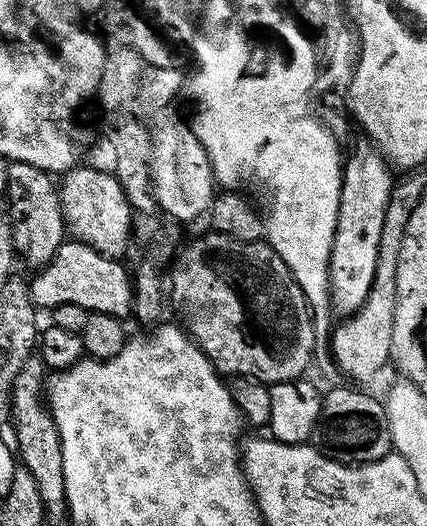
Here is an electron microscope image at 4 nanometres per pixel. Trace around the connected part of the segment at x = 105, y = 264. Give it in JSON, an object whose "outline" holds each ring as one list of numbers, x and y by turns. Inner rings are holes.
{"outline":[[65,242,52,261,33,275,36,277,31,277,32,303,40,310,73,304,76,308,84,308,85,313,127,317,127,312,129,315,134,308,134,280,120,263,119,259,104,256,88,244]]}

